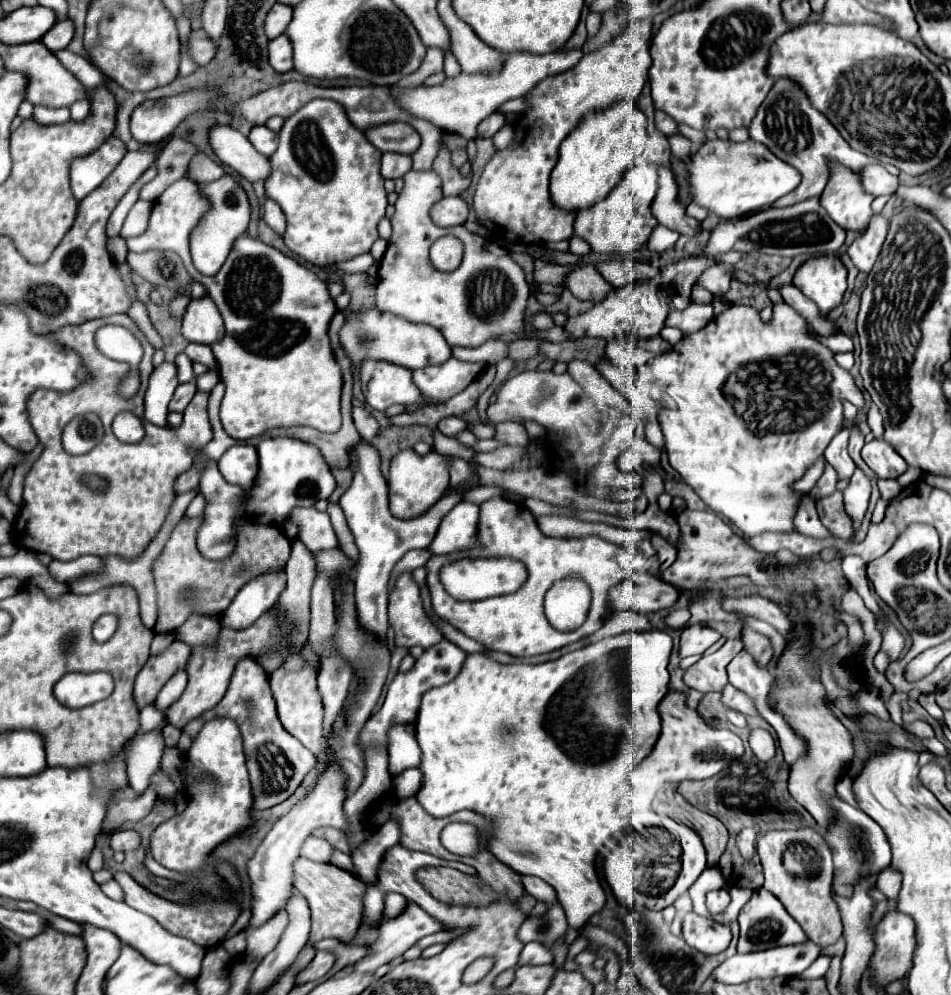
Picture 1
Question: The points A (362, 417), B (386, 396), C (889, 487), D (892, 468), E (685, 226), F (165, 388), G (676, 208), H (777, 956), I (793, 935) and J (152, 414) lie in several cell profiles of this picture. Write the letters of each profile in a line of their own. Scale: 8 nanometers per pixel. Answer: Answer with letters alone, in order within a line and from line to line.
A
B
C
D
E G
F J
H
I

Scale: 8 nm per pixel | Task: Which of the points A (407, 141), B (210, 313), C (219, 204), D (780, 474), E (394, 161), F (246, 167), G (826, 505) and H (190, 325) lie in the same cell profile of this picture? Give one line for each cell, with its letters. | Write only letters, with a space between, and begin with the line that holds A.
A
B H
C
D
E
F
G

